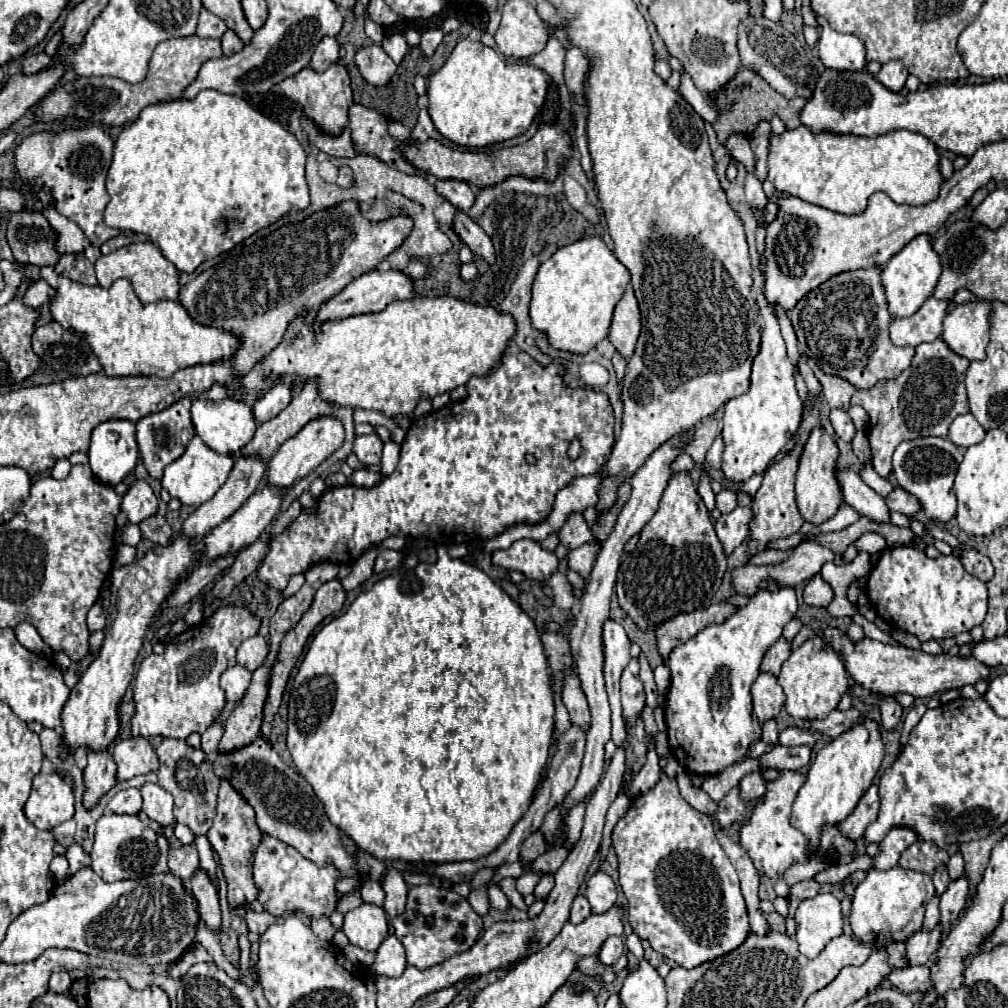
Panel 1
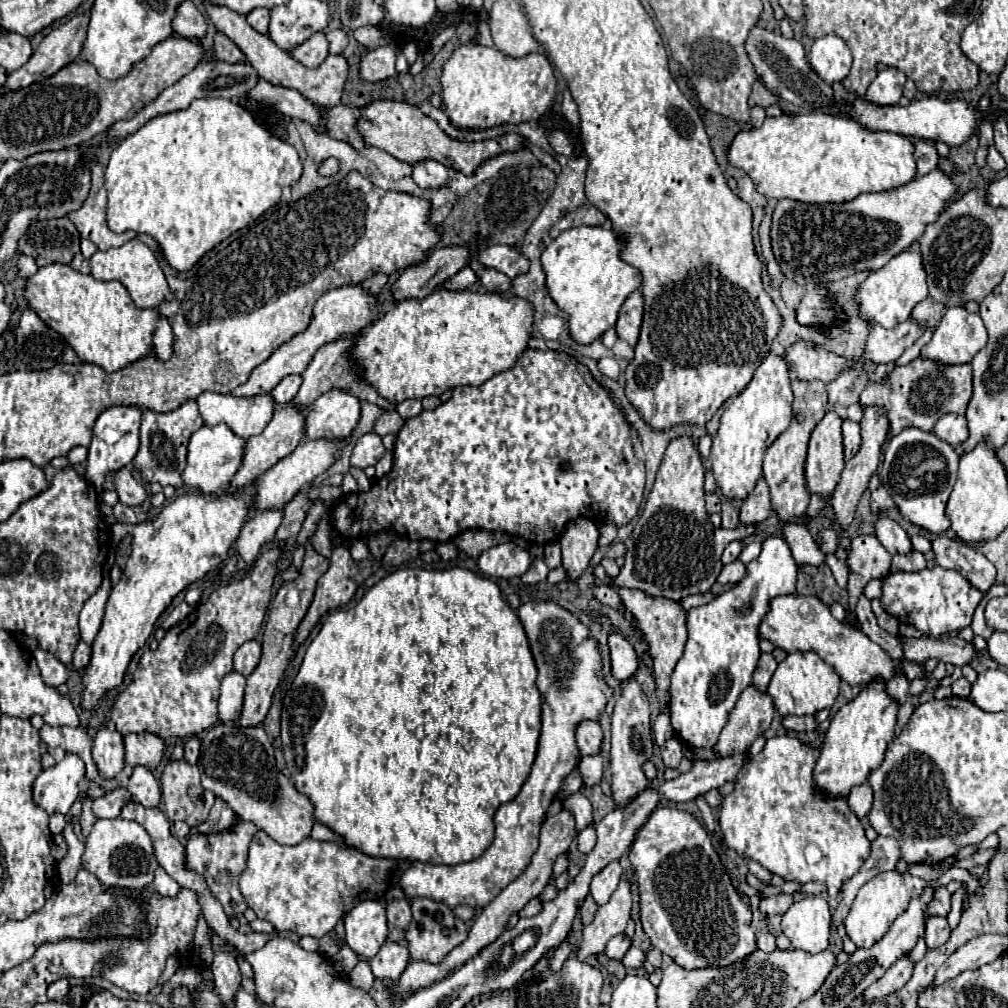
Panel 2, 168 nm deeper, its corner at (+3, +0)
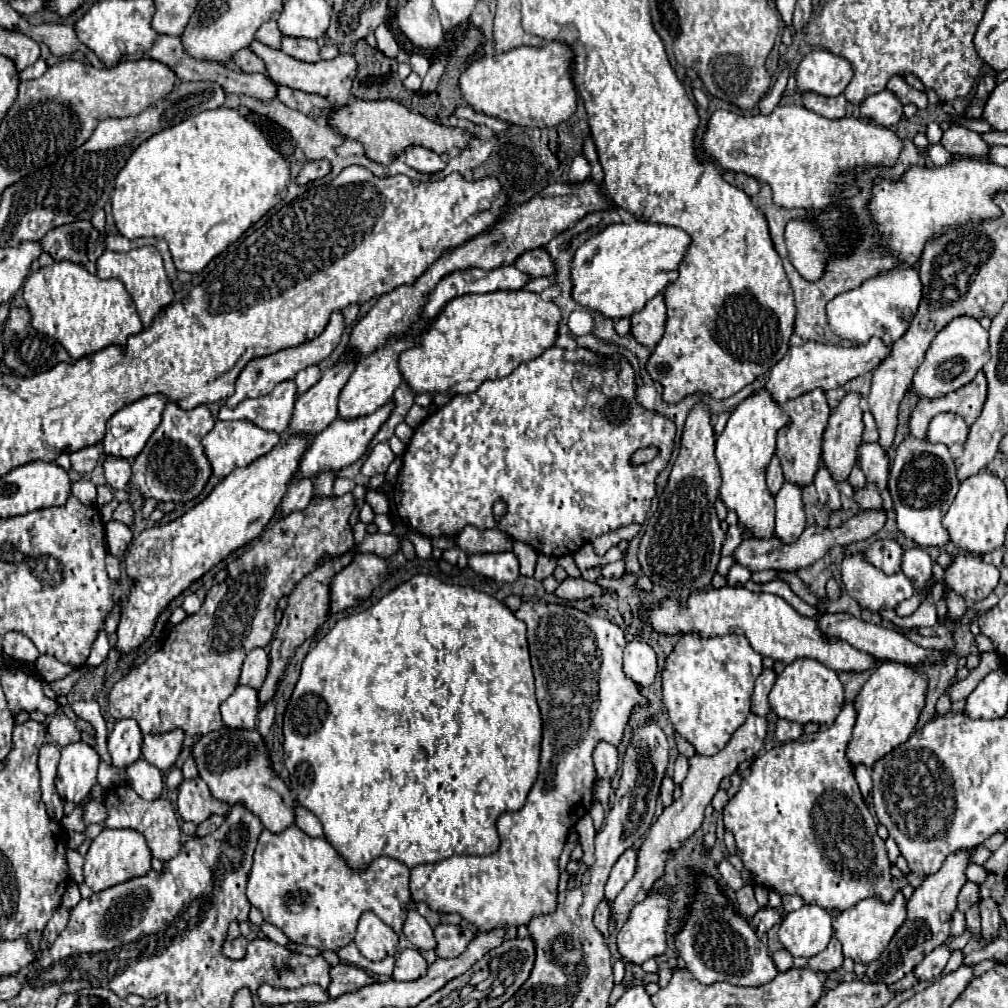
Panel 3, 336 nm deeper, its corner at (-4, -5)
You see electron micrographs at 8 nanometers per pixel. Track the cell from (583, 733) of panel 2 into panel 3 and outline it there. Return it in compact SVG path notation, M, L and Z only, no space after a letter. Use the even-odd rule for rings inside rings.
M598 743L596 751L594 751L594 765L596 765L596 773L600 779L612 781L616 771L618 771L618 751L616 747L612 747L610 743Z

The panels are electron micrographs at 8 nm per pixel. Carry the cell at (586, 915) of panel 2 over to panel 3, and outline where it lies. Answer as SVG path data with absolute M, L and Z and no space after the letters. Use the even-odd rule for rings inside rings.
M602 901L596 909L594 915L594 925L598 927L598 931L602 931L602 935L608 935L608 925L610 925L610 903Z

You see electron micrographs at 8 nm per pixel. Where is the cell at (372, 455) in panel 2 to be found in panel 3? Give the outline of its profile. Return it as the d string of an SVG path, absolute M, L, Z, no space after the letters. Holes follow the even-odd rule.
M378 443L378 445L372 449L370 457L366 459L366 463L364 463L364 467L362 467L362 475L364 475L364 477L372 477L372 475L376 475L376 473L386 473L388 465L390 465L394 459L396 459L396 455L392 453L390 445L388 445L388 443Z

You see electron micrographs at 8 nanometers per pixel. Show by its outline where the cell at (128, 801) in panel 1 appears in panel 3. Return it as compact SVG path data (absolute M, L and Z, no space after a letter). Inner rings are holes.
M90 799L84 803L84 825L90 823L102 823L106 819L106 809L102 809L102 803L98 803L96 799Z

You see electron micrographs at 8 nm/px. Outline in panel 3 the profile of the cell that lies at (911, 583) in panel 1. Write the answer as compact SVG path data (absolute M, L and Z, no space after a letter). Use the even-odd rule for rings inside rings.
M948 591L948 611L950 611L950 621L956 621L958 617L964 615L966 609L966 601L962 597L958 597L954 591Z

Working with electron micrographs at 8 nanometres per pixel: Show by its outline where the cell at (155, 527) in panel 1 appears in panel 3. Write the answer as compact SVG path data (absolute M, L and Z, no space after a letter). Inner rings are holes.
M120 503L118 507L116 507L116 511L114 511L114 515L112 515L112 519L114 521L120 521L120 523L124 523L124 525L132 525L134 523L134 517L132 517L132 507L130 507L130 503Z

